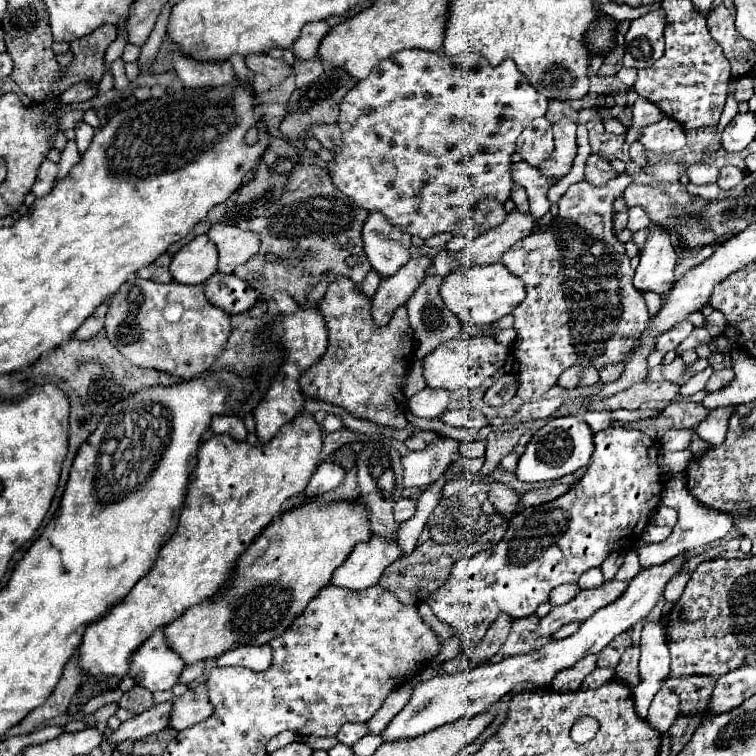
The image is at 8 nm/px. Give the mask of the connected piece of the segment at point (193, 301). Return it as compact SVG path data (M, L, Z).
M132 276L110 298L104 330L118 352L132 364L190 380L206 374L222 356L232 324L230 316L206 298L202 284L158 284Z

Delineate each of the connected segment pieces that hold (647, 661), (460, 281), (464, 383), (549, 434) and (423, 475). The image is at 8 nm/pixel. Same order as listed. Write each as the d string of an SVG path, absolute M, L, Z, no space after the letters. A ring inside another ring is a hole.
M646 622L640 640L640 659L638 686L632 688L634 704L638 714L646 718L648 708L656 692L662 688L670 676L670 654L666 646L666 636L660 628L660 622Z
M482 264L470 268L458 268L450 272L440 288L440 296L450 312L458 316L462 324L478 324L486 326L496 322L498 318L510 314L514 306L518 306L524 298L524 282L518 280L504 264Z
M478 334L468 340L442 342L436 350L432 350L428 356L422 358L426 386L444 388L444 390L458 390L458 388L474 390L504 366L506 354L508 354L508 348L500 344L494 338L494 334Z
M564 416L548 420L528 442L526 452L520 456L516 466L516 476L522 482L544 482L544 480L556 480L560 476L572 474L578 468L586 466L590 462L590 456L594 452L592 444L592 430L582 420L582 416Z
M438 438L426 450L410 452L402 458L404 466L404 488L420 488L436 482L442 472L448 470L450 460L458 452L458 442L452 438Z

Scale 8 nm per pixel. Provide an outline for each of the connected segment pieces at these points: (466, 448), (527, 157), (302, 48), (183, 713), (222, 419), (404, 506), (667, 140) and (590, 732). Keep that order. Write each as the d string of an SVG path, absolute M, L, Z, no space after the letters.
M472 440L472 442L462 442L460 444L460 454L464 458L478 458L478 456L484 456L484 450L486 450L486 444L482 440Z
M538 118L518 136L516 152L522 156L526 164L538 168L554 152L554 140L552 140L550 126L552 124L546 118Z
M324 20L306 24L306 26L302 28L300 38L298 38L298 40L294 42L294 46L292 46L294 56L296 56L298 60L312 60L312 58L316 56L316 52L318 52L318 46L320 46L322 38L328 34L328 30L330 30L330 26L328 26Z
M204 682L194 684L186 690L184 696L174 700L170 728L176 728L176 730L190 728L196 722L202 722L210 714L214 714L214 706L210 704L210 698L208 698L208 686Z
M214 416L212 430L216 434L230 434L232 438L238 438L238 440L246 438L246 426L240 416Z
M400 498L400 500L394 504L394 520L396 520L398 524L404 522L404 520L408 520L414 512L416 512L416 504L414 504L414 500Z
M662 118L660 122L644 128L640 142L650 152L672 154L678 150L678 146L684 146L684 130L678 122L670 118Z
M590 716L578 718L572 726L572 740L578 744L584 744L596 736L596 730L598 730L598 720L594 720Z

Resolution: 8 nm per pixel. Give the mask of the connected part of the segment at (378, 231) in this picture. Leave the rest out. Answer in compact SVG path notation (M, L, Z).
M368 214L362 240L364 252L380 276L392 276L410 260L410 234L390 224L384 214Z

